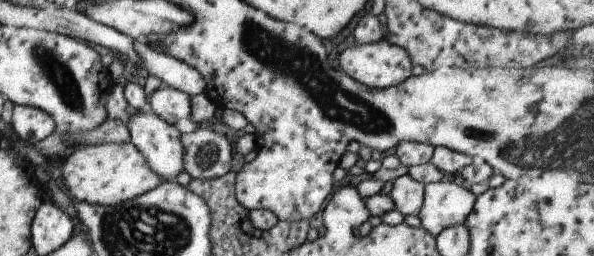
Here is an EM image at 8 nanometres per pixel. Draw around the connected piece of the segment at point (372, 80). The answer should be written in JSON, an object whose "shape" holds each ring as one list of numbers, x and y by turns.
{"shape":[[386,40,372,42,370,44,360,44,344,50,339,55,340,68,346,74,356,80,370,86,370,88,388,88,402,84,407,78,412,76,412,60,410,54,402,47,389,43]]}

